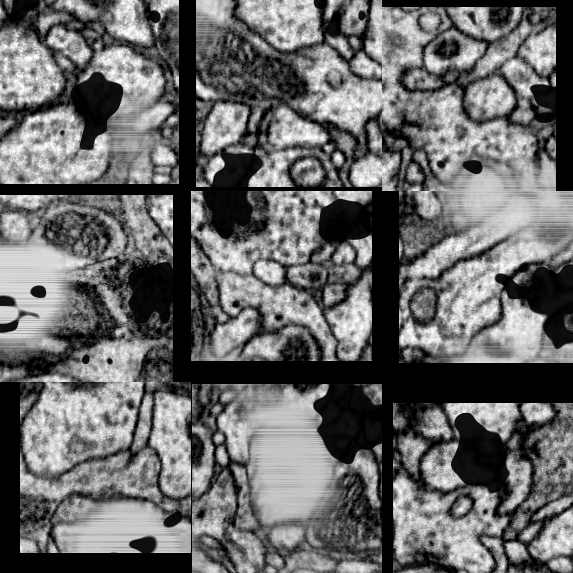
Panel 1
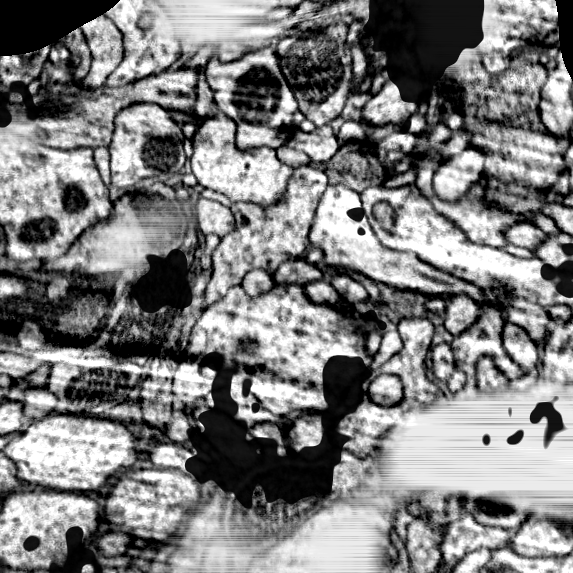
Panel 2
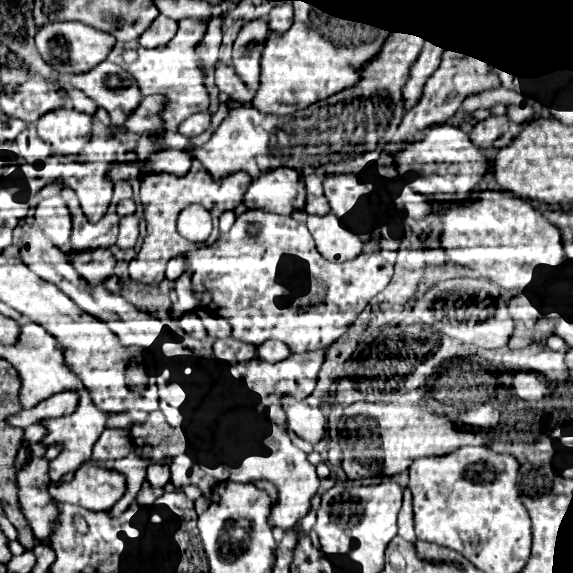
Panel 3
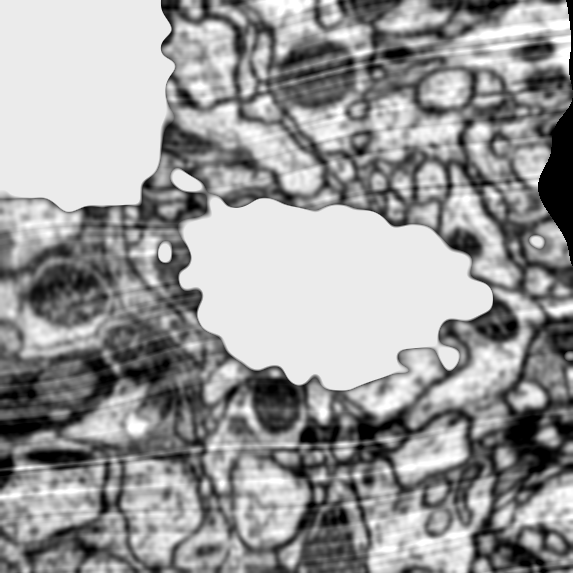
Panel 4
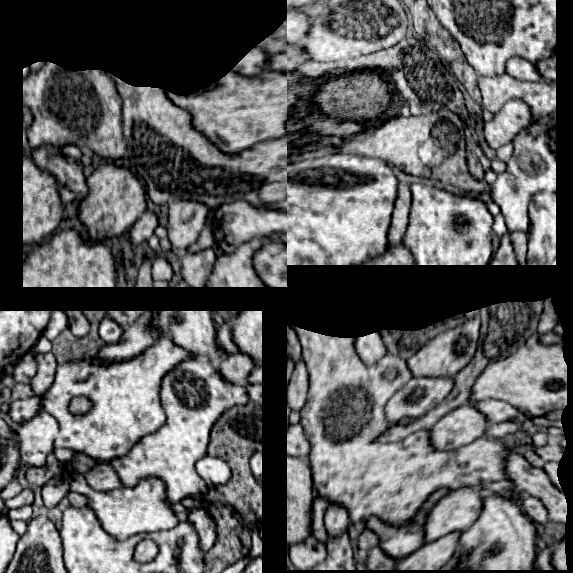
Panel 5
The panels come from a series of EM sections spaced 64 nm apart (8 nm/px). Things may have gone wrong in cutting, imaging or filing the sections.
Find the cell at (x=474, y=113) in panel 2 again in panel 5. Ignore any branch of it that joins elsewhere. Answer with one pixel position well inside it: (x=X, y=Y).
(x=241, y=431)

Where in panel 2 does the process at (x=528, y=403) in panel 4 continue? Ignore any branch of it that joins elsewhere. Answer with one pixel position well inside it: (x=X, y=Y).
(x=452, y=177)

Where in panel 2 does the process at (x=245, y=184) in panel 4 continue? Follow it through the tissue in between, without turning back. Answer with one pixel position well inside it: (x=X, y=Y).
(x=308, y=438)

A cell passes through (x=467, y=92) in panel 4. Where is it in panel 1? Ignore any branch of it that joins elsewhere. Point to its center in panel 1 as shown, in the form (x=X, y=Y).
(x=488, y=98)

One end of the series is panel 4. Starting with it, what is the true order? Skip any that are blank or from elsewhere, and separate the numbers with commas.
4, 5, 1, 3, 2

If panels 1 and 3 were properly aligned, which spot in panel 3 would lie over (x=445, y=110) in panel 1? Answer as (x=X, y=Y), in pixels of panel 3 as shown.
(x=102, y=143)

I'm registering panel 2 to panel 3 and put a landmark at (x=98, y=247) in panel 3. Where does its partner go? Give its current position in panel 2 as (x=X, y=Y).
(x=468, y=335)

